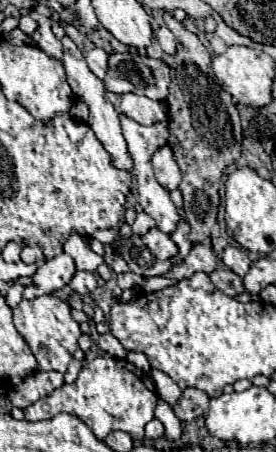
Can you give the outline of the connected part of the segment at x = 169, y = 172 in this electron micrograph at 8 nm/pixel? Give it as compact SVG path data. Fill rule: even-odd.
M163 146L159 148L159 152L153 154L153 168L155 168L155 176L159 180L159 184L173 192L179 182L181 182L181 172L179 172L179 166L177 162L173 160L173 152L169 146Z

